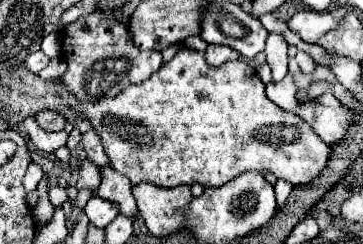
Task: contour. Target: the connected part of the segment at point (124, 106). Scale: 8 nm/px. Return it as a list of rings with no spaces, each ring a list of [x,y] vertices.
[[[181,47],[175,57],[155,71],[147,81],[129,85],[121,95],[103,99],[93,105],[75,101],[61,81],[53,81],[57,91],[77,107],[85,119],[93,123],[93,129],[105,143],[105,151],[111,159],[111,167],[125,175],[133,185],[149,181],[157,187],[177,187],[199,183],[203,187],[221,187],[229,179],[245,171],[263,173],[269,169],[277,179],[289,181],[291,185],[307,185],[311,179],[321,175],[331,157],[331,147],[325,145],[313,129],[297,115],[279,109],[265,97],[265,85],[257,77],[255,69],[237,59],[221,67],[209,67],[203,53]]]

